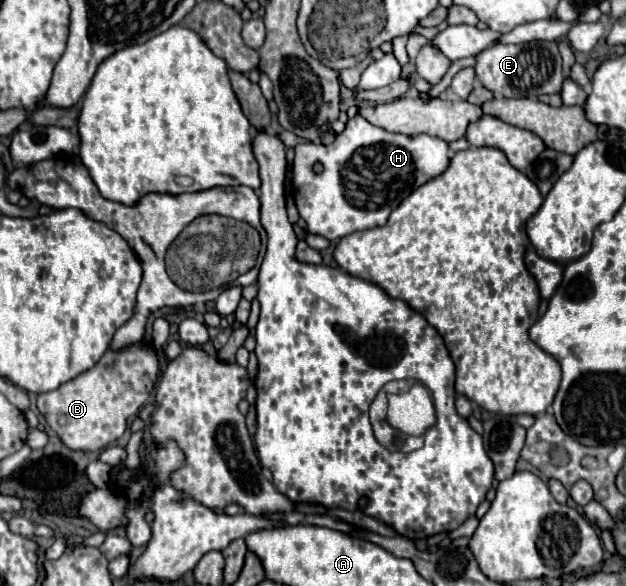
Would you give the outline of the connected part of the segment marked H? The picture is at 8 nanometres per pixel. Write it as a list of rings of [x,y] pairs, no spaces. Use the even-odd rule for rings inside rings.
[[[362,116],[348,120],[346,130],[334,138],[332,144],[322,146],[314,142],[302,142],[294,148],[294,166],[292,166],[292,186],[294,186],[294,202],[302,220],[306,220],[308,232],[318,234],[328,240],[340,240],[352,232],[384,226],[390,212],[410,194],[414,188],[426,184],[428,180],[440,176],[448,164],[448,144],[440,138],[418,134],[418,136],[404,136],[404,134],[390,134],[378,126],[372,126]],[[322,162],[324,172],[314,174],[312,164]]]

